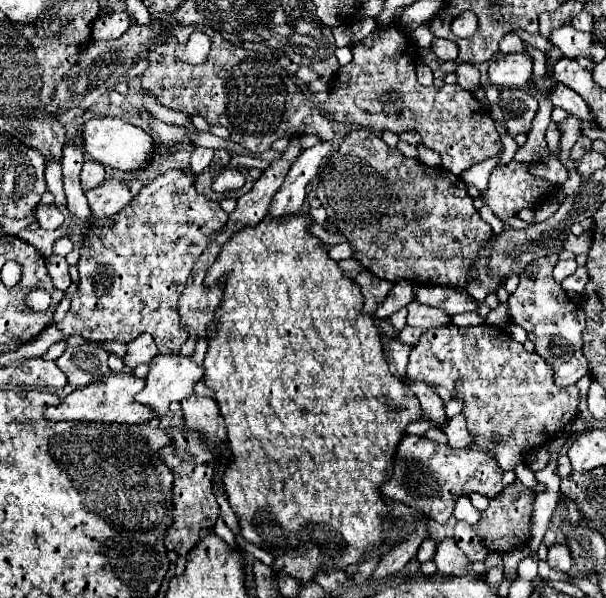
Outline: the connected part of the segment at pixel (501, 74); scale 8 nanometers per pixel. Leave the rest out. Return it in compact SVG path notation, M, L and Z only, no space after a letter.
M522 53L499 54L497 60L490 61L488 77L497 86L525 86L531 78L531 58Z

